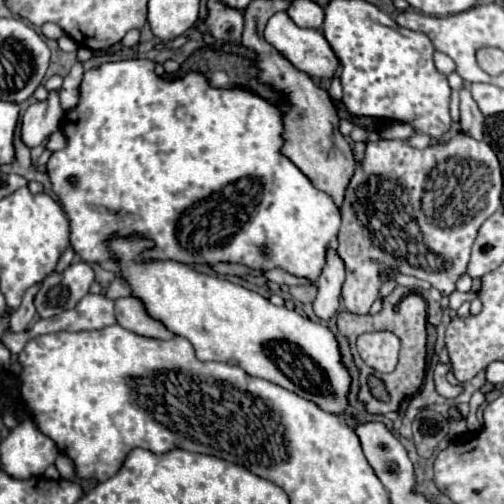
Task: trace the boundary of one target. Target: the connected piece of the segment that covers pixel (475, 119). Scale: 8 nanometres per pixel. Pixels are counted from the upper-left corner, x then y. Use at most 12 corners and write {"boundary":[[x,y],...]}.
{"boundary":[[470,87],[460,89],[460,123],[474,139],[482,139],[484,115]]}

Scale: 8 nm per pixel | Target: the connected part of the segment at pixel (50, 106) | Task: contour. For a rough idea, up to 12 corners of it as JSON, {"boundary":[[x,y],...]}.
{"boundary":[[60,91],[22,115],[22,141],[42,145],[58,129]]}

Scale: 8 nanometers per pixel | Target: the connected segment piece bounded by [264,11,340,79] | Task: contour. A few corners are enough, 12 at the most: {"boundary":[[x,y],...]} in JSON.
{"boundary":[[276,13],[264,37],[294,67],[332,79],[340,61],[320,29]]}

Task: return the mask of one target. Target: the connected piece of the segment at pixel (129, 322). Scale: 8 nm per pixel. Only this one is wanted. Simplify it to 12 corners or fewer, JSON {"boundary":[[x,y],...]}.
{"boundary":[[134,295],[116,299],[116,321],[144,337],[172,339]]}

